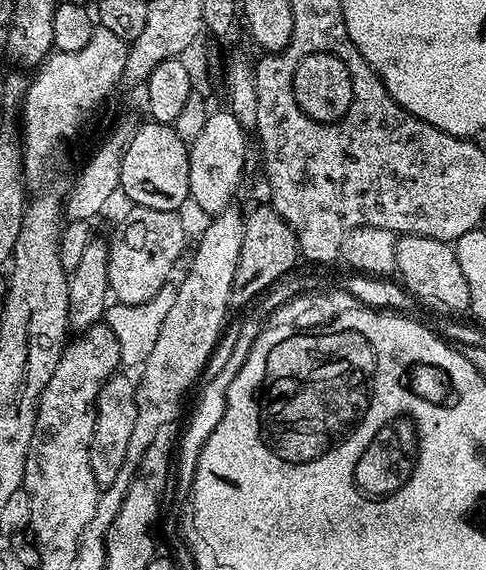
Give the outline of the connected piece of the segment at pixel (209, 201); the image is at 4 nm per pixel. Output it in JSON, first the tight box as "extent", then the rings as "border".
{"extent":[189,108,251,216],"border":[[[222,108],[210,113],[200,136],[189,143],[190,198],[207,216],[218,215],[235,201],[234,193],[242,186],[242,173],[245,172],[246,161],[250,158],[250,138],[251,135],[230,114],[229,109]]]}

